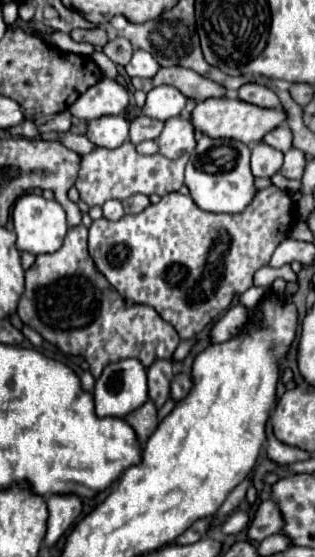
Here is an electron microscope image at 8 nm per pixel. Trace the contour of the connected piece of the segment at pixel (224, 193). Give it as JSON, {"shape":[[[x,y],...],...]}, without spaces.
{"shape":[[[206,134],[200,136],[196,156],[190,156],[186,166],[186,186],[198,208],[208,212],[242,212],[254,198],[254,176],[250,172],[250,148],[236,140],[214,140]]]}

